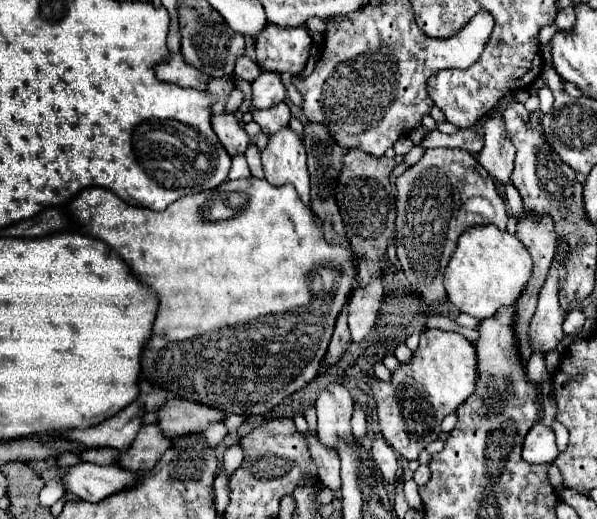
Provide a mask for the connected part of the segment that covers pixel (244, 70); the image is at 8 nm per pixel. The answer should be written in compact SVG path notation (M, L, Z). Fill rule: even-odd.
M242 55L242 57L236 61L236 69L234 69L234 73L240 75L242 79L246 79L246 81L252 83L252 81L260 75L260 67L258 67L250 57Z

